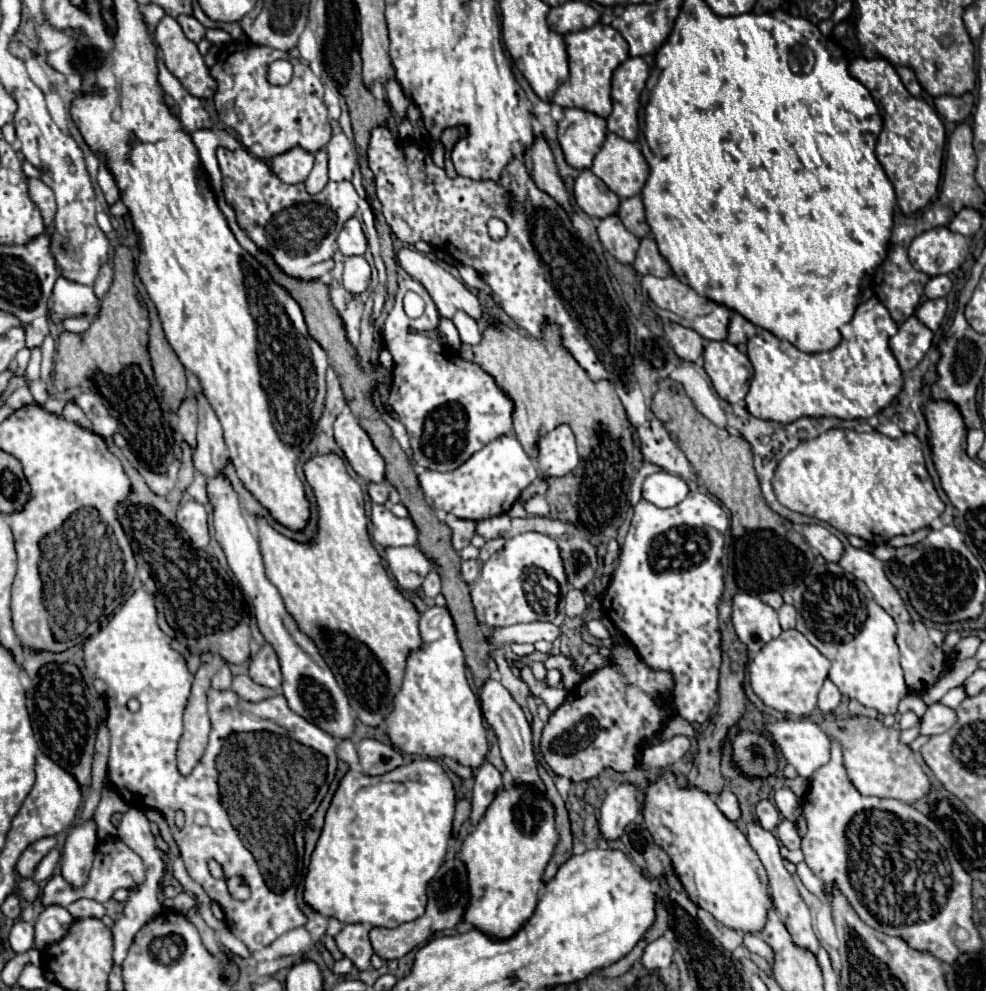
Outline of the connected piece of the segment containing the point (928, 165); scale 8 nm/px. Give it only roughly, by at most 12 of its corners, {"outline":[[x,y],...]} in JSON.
{"outline":[[854,59],[900,209],[938,193],[946,130],[886,59]]}

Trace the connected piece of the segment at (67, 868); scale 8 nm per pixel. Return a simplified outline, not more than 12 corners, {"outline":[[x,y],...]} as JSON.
{"outline":[[94,821],[72,827],[64,845],[62,877],[86,885],[96,847]]}

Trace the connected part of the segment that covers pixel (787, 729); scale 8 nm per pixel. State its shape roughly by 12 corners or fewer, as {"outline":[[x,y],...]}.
{"outline":[[810,719],[774,721],[778,751],[804,779],[830,761]]}

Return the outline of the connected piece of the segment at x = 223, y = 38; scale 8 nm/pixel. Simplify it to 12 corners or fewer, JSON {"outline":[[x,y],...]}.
{"outline":[[206,29],[206,39],[212,45],[232,41],[222,29]]}

